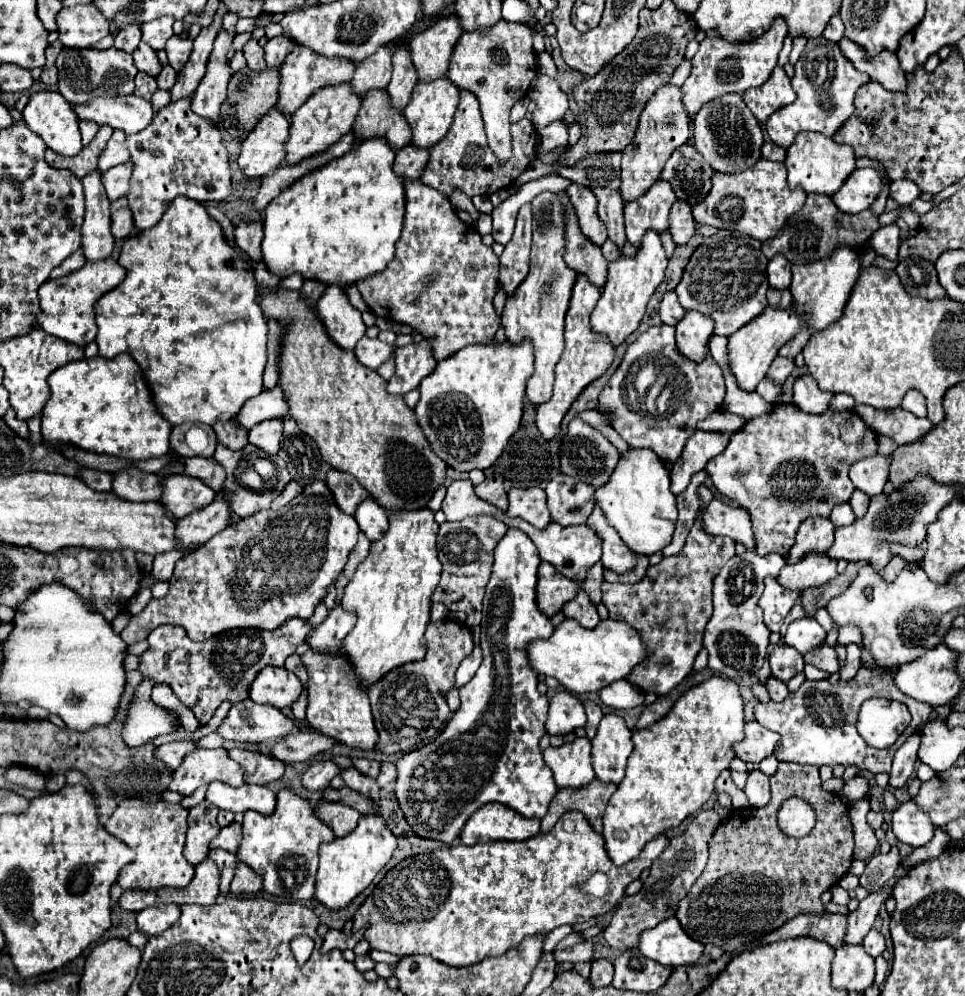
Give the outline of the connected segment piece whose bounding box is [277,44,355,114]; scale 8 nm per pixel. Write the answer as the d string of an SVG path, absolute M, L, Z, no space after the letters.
M297 44L293 52L287 56L287 60L281 66L281 84L279 84L279 102L283 114L293 114L301 104L307 102L307 98L327 84L341 84L353 78L355 64L349 60L329 60L327 56L317 56L317 52L309 52L303 44Z

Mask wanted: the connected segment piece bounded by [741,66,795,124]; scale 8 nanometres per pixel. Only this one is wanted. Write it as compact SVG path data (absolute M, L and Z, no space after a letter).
M777 66L773 70L769 80L765 84L761 84L761 88L749 88L741 96L743 96L745 104L749 106L749 110L753 112L753 116L761 124L765 124L767 118L775 110L779 110L795 100L795 92L789 84L789 76L785 74L785 70L781 66Z

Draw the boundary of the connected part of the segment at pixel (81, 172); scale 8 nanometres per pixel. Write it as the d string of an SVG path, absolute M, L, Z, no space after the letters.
M101 126L97 136L93 138L93 142L89 142L89 146L83 146L83 150L77 156L57 156L57 152L45 152L45 160L49 162L49 166L53 168L67 168L71 170L75 176L83 178L85 174L89 174L91 170L97 168L97 160L103 154L109 138L111 138L113 130L109 126Z

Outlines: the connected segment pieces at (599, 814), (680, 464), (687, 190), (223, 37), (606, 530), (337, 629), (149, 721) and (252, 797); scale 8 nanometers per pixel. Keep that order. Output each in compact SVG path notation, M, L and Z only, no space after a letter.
M593 780L585 788L561 788L555 798L549 804L549 812L541 820L541 832L549 832L555 822L561 818L561 814L569 810L579 810L585 814L589 824L601 832L603 830L603 812L611 798L611 794L617 790L617 784Z
M697 430L687 440L683 454L671 468L671 492L673 494L683 492L689 486L693 474L703 470L711 458L721 454L721 450L725 450L727 442L729 442L729 438L723 434Z
M691 144L677 148L661 172L661 180L671 182L677 198L689 202L691 206L707 196L711 188L711 176L713 168L705 164L701 154Z
M221 30L221 34L215 40L215 48L209 56L207 72L193 94L193 112L203 118L209 118L215 124L219 120L219 108L227 96L227 82L233 74L227 58L227 52L233 46L233 38L233 32Z
M599 506L593 508L593 514L587 520L587 526L597 530L597 536L603 540L603 560L605 568L615 570L617 574L623 574L635 566L635 560L627 548L627 544L619 538L617 530L605 522L605 516Z
M335 604L327 618L309 634L307 642L313 650L327 650L337 652L343 644L343 638L349 634L349 630L355 624L353 612L345 610L341 604Z
M146 679L135 692L135 700L125 720L123 736L127 746L143 746L147 740L157 738L159 734L169 734L179 726L175 712L161 708L151 700L151 691L155 683Z
M213 782L207 788L207 800L213 806L231 812L257 810L261 814L273 814L275 810L275 792L267 786L245 784L241 788L229 788L229 784Z

